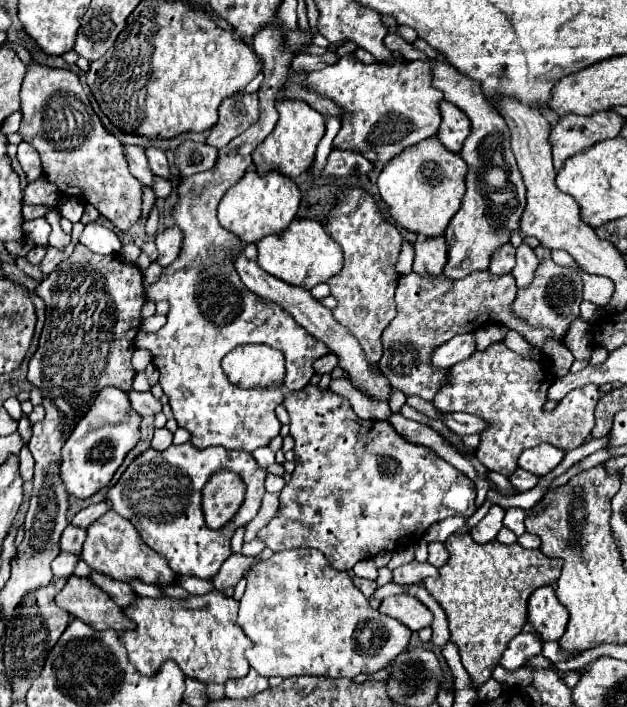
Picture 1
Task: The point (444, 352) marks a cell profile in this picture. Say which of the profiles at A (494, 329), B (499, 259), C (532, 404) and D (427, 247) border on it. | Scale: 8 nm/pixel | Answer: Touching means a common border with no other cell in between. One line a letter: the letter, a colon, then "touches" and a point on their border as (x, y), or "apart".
A: touches (474, 341)
B: apart
C: touches (462, 360)
D: apart

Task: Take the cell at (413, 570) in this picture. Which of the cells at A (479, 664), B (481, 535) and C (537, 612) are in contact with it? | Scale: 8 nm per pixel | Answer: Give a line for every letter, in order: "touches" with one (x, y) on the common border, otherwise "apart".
A: touches (432, 577)
B: apart
C: apart

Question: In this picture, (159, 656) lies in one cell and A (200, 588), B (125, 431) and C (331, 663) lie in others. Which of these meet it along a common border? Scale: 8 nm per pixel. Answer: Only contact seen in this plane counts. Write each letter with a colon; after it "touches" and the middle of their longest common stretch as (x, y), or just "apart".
A: touches (203, 593)
B: apart
C: touches (245, 634)

